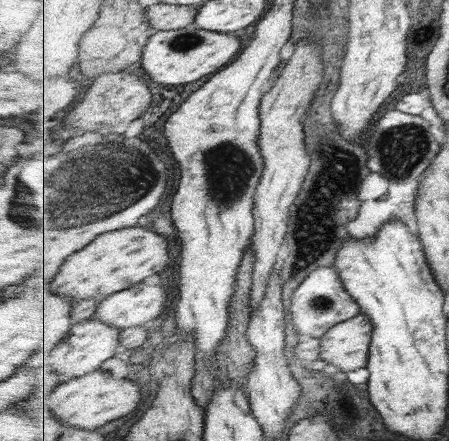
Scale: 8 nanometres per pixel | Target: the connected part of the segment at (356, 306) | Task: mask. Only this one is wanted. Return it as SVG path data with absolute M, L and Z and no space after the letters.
M322 267L315 270L295 291L292 298L291 313L297 331L313 338L322 338L328 330L361 313L361 305L345 288L338 270L334 267Z

